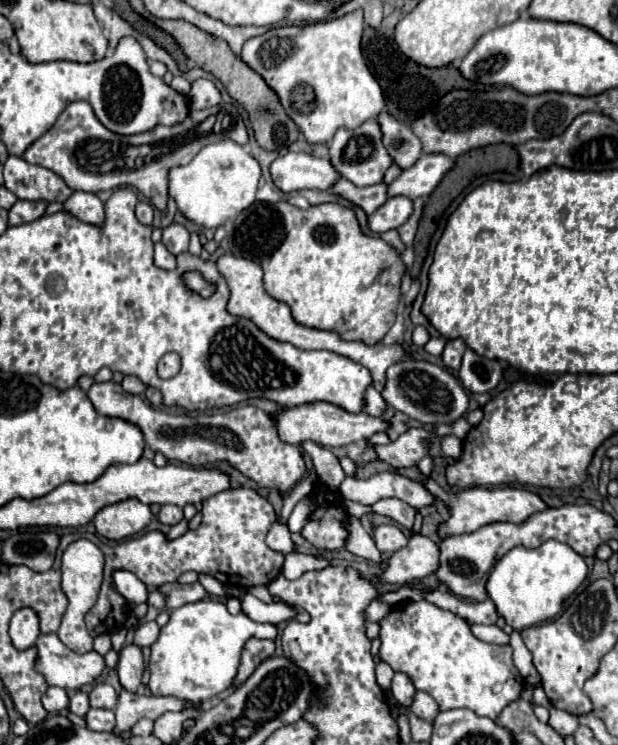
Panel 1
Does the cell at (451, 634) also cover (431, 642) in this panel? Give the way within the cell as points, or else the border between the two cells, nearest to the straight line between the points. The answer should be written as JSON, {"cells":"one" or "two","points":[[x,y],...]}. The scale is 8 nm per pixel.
{"cells":"one","points":[[430,652],[430,642]]}

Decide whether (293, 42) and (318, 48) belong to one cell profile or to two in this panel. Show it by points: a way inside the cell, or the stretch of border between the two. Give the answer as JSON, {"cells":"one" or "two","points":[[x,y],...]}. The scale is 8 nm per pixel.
{"cells":"one","points":[[305,41]]}

